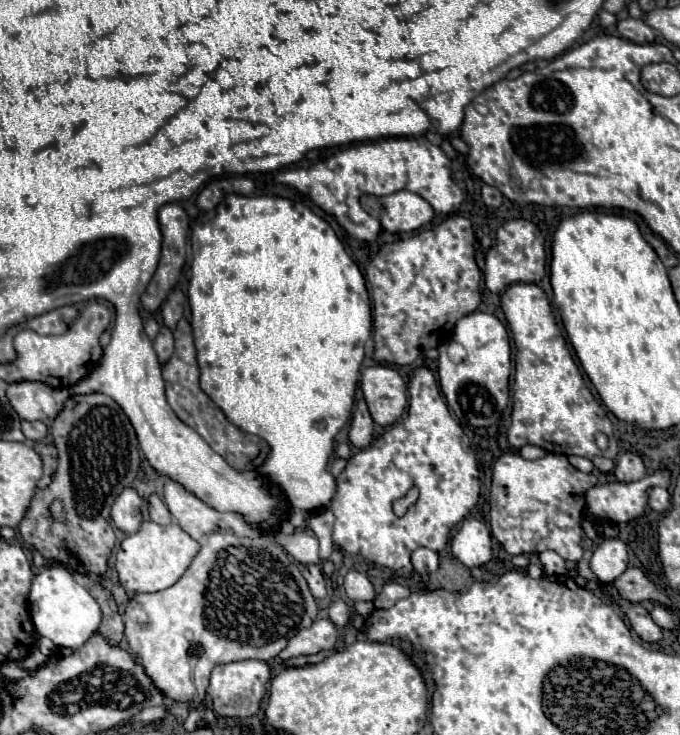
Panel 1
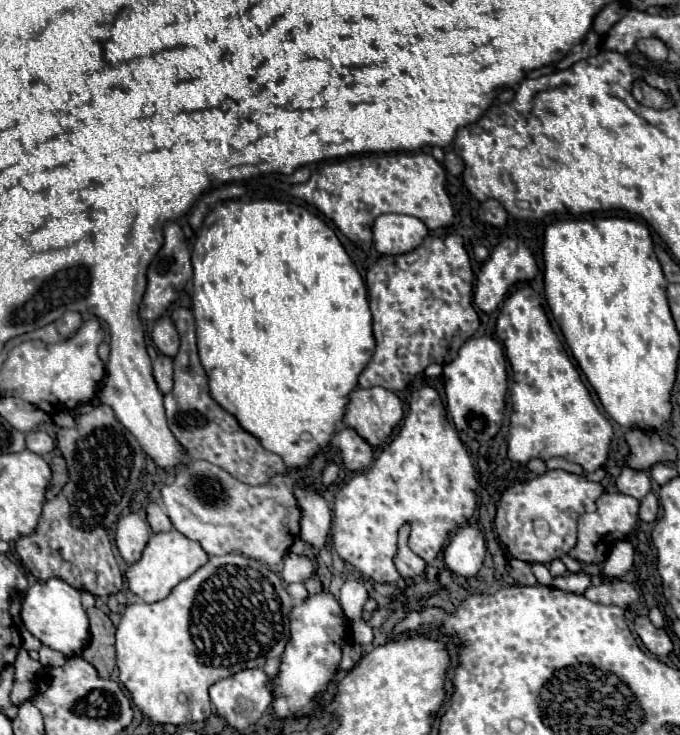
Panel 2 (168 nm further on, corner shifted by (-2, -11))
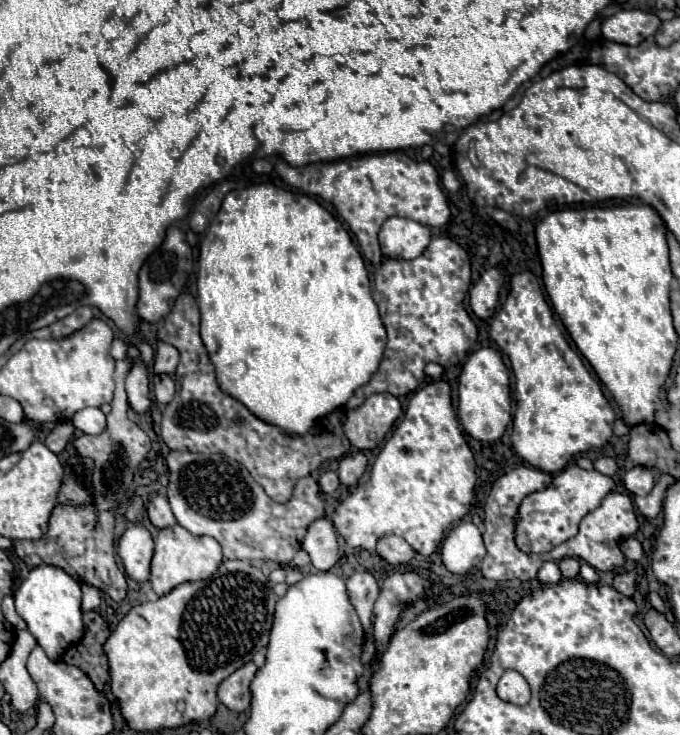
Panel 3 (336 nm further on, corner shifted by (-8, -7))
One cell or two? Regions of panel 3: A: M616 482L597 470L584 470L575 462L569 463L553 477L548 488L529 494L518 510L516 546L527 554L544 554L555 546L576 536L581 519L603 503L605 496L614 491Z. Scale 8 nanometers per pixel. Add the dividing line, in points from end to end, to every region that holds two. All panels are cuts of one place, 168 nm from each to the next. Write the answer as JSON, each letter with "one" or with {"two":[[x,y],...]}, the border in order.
{"A":"one"}

